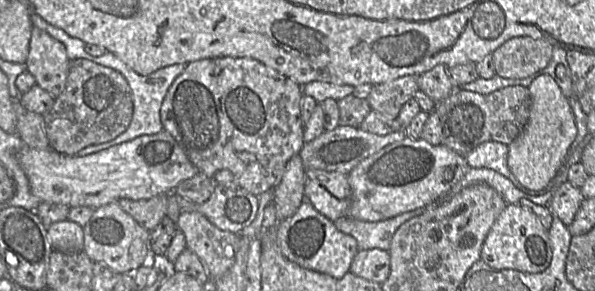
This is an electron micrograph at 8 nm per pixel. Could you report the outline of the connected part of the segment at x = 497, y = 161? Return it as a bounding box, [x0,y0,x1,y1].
[463,141,548,196]

